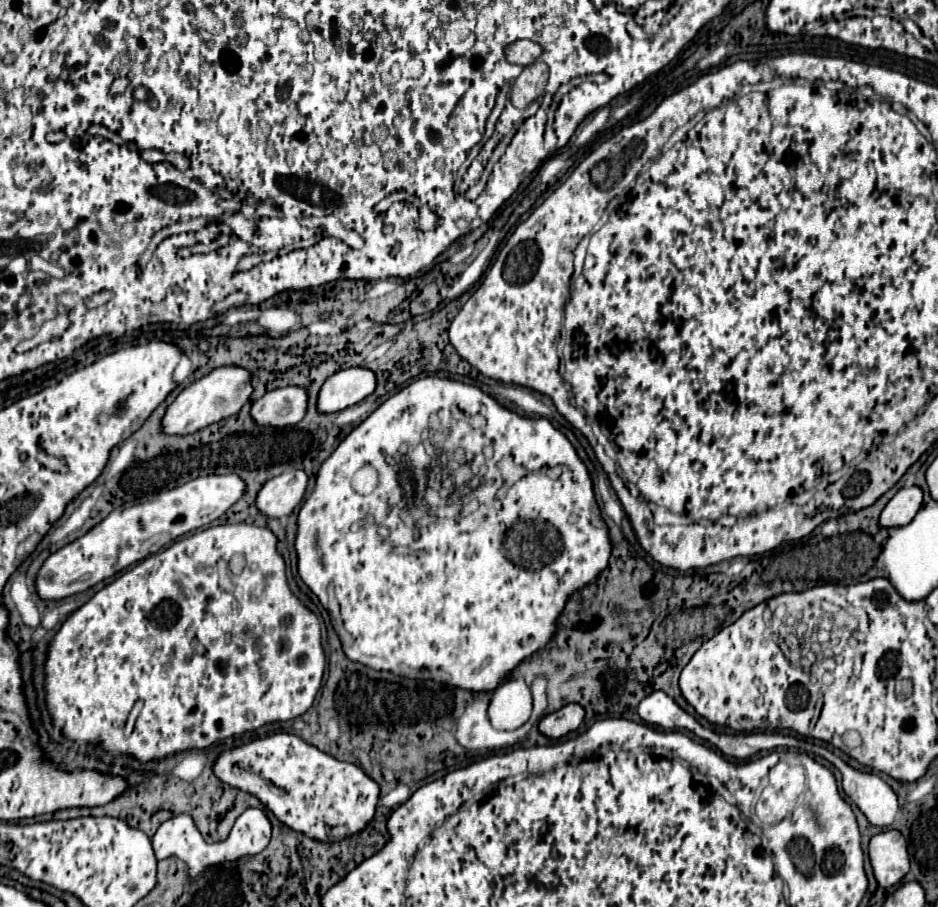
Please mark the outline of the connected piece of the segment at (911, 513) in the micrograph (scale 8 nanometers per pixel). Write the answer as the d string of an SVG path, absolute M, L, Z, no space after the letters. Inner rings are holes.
M918 486L902 488L882 510L880 526L884 528L906 526L916 516L916 510L920 510L920 506L922 506L922 490Z

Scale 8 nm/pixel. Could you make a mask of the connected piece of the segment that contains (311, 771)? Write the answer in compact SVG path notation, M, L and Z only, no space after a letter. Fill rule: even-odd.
M280 732L244 744L230 752L222 752L214 764L214 774L222 782L256 796L262 802L262 806L270 810L290 830L302 832L318 842L340 842L348 836L362 832L368 826L368 822L374 818L378 796L380 796L380 786L372 778L368 778L358 766L350 762L340 762L288 732Z

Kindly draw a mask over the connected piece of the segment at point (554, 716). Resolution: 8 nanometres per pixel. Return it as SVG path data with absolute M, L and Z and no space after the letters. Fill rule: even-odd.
M568 704L564 708L560 708L558 712L552 712L548 716L544 716L538 724L538 730L552 740L558 740L562 736L566 736L568 732L574 732L584 718L584 708L576 706L576 704Z

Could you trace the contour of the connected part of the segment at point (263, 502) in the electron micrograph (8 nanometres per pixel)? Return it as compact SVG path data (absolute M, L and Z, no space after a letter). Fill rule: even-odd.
M292 470L268 480L256 494L256 508L268 518L282 518L302 502L308 486L304 470Z

